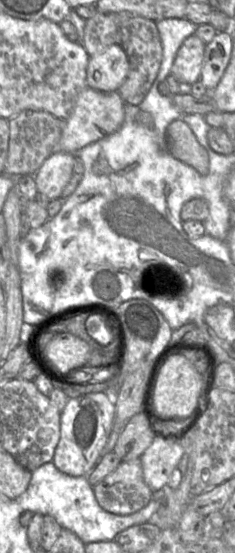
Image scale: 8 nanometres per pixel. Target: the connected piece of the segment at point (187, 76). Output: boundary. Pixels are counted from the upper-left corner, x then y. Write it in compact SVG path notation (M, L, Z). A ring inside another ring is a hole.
M195 34L189 36L179 48L171 75L180 83L194 84L201 77L206 44Z

